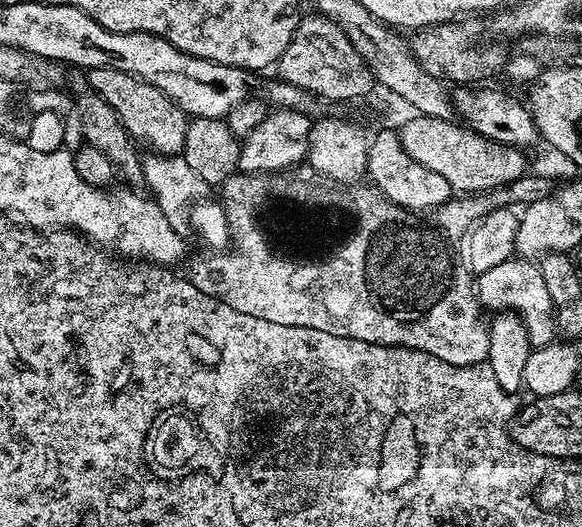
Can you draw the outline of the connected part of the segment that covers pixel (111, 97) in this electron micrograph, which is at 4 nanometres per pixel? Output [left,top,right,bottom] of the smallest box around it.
[85,68,189,156]

